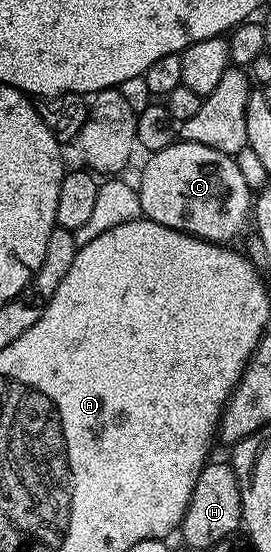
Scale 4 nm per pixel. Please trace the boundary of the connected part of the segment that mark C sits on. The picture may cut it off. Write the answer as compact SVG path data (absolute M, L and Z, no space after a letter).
M177 139L170 147L151 154L147 160L138 180L140 211L147 220L200 237L203 241L232 243L235 237L245 236L244 228L249 228L252 215L254 191L246 179L242 179L242 171L238 171L233 154L214 151L214 147L202 147L202 143Z

